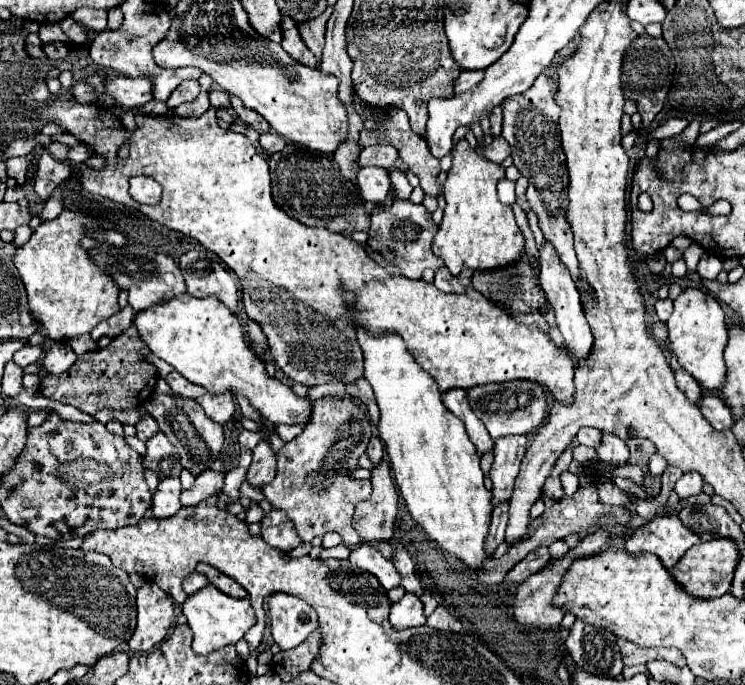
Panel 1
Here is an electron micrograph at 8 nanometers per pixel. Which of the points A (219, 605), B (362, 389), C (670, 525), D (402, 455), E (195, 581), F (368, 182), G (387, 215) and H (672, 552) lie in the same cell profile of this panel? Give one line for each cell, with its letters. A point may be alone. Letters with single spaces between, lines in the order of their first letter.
A
B
C H
D
E
F
G

